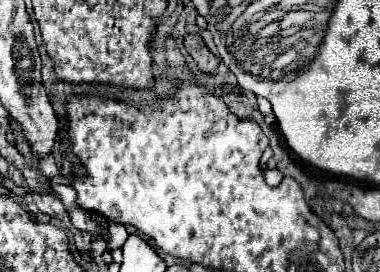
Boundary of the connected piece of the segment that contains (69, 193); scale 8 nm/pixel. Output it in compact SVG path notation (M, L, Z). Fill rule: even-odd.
M54 184L52 186L54 192L58 192L60 200L64 202L64 206L76 206L76 192L72 186L66 186L66 184Z

